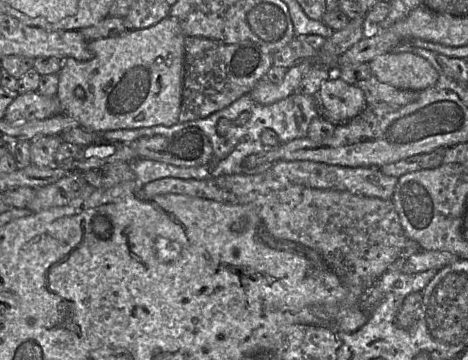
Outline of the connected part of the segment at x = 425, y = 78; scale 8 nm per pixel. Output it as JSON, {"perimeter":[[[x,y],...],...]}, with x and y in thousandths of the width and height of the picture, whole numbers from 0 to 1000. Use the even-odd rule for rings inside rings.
{"perimeter":[[[831,144],[786,178],[797,211],[848,247],[902,253],[929,239],[936,225],[936,203],[925,183],[878,144]]]}

